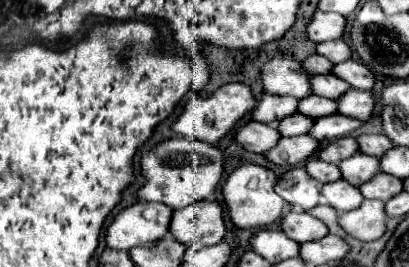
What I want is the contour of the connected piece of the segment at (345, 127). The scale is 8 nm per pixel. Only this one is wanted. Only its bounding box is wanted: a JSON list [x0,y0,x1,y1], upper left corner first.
[308,114,362,142]

